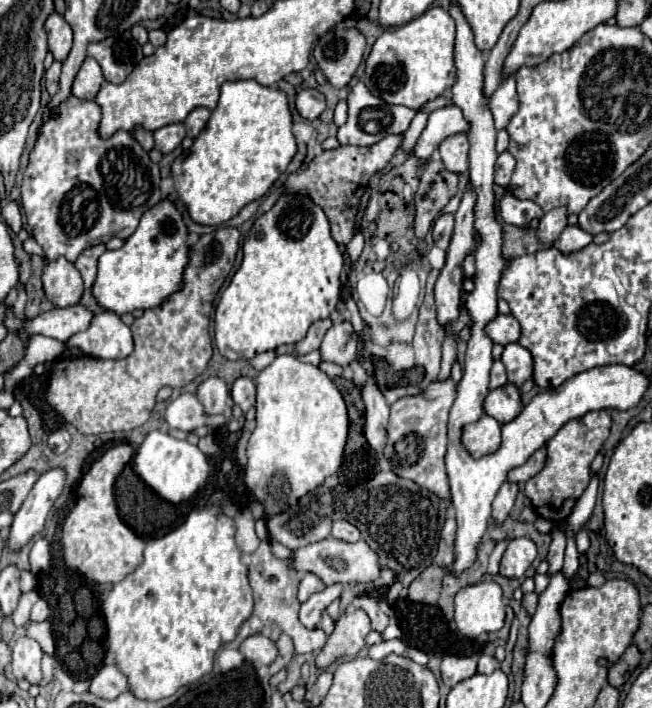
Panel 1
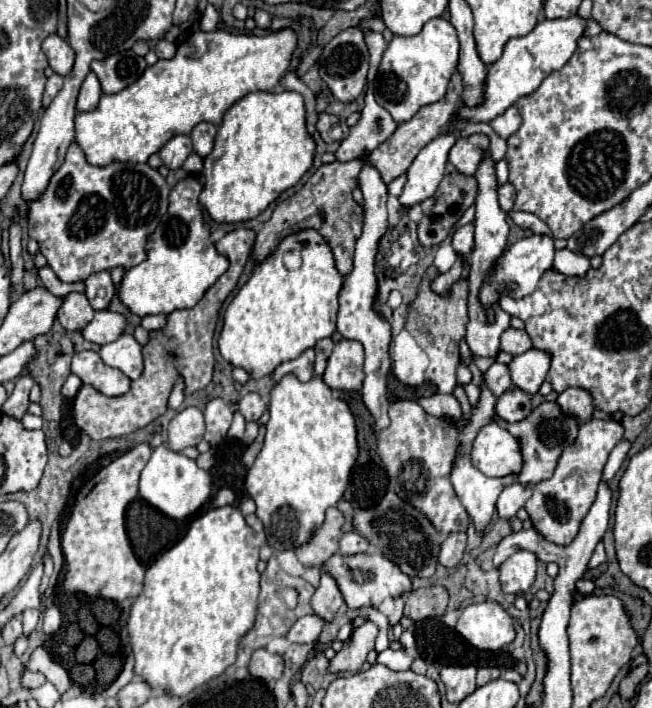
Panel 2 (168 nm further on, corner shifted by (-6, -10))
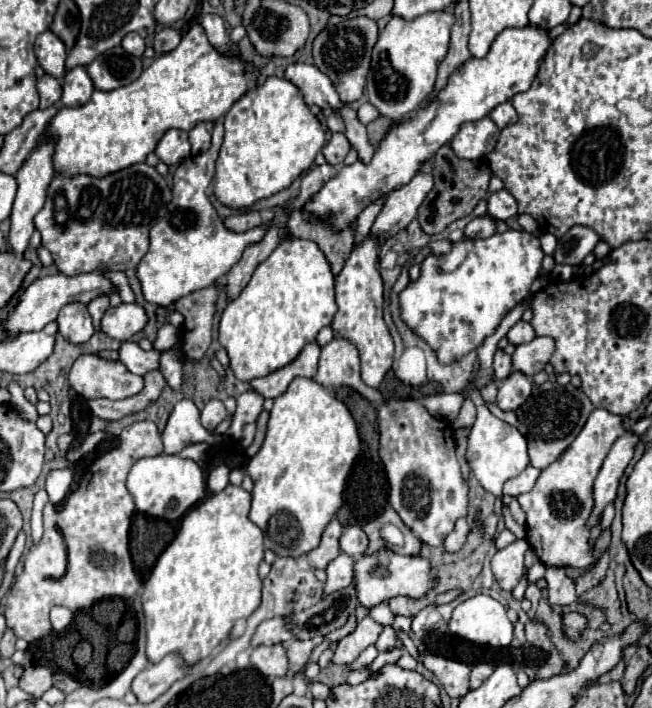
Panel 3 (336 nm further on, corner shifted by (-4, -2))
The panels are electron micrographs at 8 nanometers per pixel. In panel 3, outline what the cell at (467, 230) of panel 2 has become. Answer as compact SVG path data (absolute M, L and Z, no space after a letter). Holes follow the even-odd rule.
M476 217L472 219L466 229L464 229L464 237L466 239L480 239L480 237L492 237L496 233L494 229L494 221L488 217Z

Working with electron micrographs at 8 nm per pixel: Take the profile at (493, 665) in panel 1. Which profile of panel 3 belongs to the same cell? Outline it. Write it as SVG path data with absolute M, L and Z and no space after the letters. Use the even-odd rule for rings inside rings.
M478 663L478 665L474 665L474 667L472 667L472 675L470 675L470 687L472 687L472 689L480 687L482 681L484 681L492 671L494 671L494 665L490 665L490 663Z

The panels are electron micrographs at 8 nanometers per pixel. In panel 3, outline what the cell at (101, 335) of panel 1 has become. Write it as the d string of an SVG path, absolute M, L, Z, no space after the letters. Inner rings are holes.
M124 341L118 349L118 357L120 361L128 367L128 371L132 371L134 375L144 375L146 371L158 369L158 357L160 351L144 351L138 347L138 343L134 341Z

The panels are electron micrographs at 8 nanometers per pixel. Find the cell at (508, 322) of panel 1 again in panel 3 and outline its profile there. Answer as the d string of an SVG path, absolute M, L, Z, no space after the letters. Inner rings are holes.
M518 321L518 323L508 331L506 337L508 337L508 343L512 343L512 345L522 345L522 343L532 341L536 335L534 335L534 329L532 329L530 323Z

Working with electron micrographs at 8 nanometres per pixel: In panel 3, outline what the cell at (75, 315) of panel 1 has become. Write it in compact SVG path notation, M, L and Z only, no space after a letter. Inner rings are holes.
M122 303L106 311L106 315L100 321L100 331L116 341L128 341L146 325L146 319L148 317L140 305Z

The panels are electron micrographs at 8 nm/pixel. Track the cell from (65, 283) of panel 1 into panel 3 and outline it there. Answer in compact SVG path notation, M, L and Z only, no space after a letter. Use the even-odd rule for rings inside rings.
M84 303L64 305L60 309L56 323L58 323L58 331L70 343L86 343L90 339L90 335L94 333L94 325L92 325L90 313Z

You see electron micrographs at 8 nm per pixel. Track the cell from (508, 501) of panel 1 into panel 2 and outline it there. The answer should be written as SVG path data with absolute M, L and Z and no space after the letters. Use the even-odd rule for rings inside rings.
M512 483L508 487L502 489L500 497L498 497L498 503L496 503L496 509L498 509L498 515L502 519L510 519L516 515L516 511L520 507L524 507L524 503L532 497L532 489L534 485L522 485L522 483Z

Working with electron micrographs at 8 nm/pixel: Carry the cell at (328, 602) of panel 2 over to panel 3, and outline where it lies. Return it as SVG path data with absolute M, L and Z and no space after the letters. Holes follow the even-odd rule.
M340 553L336 559L332 559L326 567L326 583L324 583L324 597L328 597L334 591L342 591L352 585L354 573L352 573L352 563L354 559L348 557L346 553Z

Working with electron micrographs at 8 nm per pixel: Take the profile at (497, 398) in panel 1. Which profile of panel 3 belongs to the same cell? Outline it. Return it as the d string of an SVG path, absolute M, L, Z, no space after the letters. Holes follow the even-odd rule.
M514 371L510 377L500 381L498 385L498 407L502 411L518 409L532 393L532 379Z

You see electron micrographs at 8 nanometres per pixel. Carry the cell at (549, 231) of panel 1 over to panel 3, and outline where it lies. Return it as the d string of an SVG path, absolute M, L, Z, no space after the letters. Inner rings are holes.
M506 231L496 233L488 239L462 239L454 243L452 251L446 255L428 255L422 261L422 275L418 281L412 281L402 293L400 293L400 309L404 323L414 329L422 339L434 347L438 353L440 363L452 363L458 361L468 351L476 349L486 335L492 335L500 319L522 301L532 281L538 277L542 269L542 247L540 239L528 231Z

